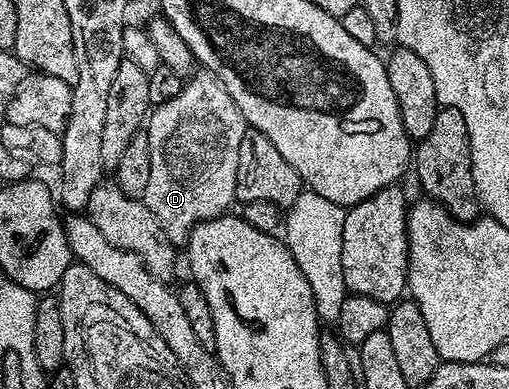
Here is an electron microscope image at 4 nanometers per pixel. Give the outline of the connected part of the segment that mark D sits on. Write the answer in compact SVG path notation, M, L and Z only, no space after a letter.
M200 69L198 72L191 74L191 76L182 83L178 96L165 103L156 105L154 109L150 111L149 117L145 122L145 133L149 140L149 188L145 188L145 196L142 198L142 202L147 205L149 212L153 212L153 216L161 224L165 236L169 236L169 240L175 247L182 247L184 243L186 243L194 226L198 226L201 222L207 222L210 218L220 218L220 216L228 213L228 211L232 209L231 202L234 203L236 201L235 185L237 184L237 168L239 167L241 140L245 136L245 132L248 128L248 124L241 116L241 112L237 108L233 96L229 96L225 84L221 84L221 80L218 76L212 74L210 70Z

